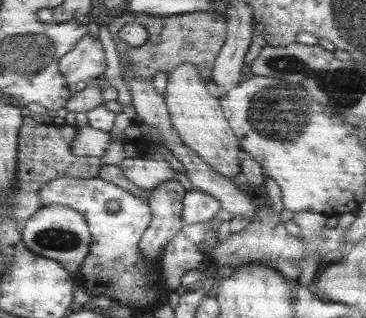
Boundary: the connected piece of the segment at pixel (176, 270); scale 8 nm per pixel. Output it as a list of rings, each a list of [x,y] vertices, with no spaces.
[[[179,233],[170,240],[160,260],[161,278],[166,289],[175,291],[180,286],[180,278],[190,271],[203,267],[204,256],[197,245]]]

